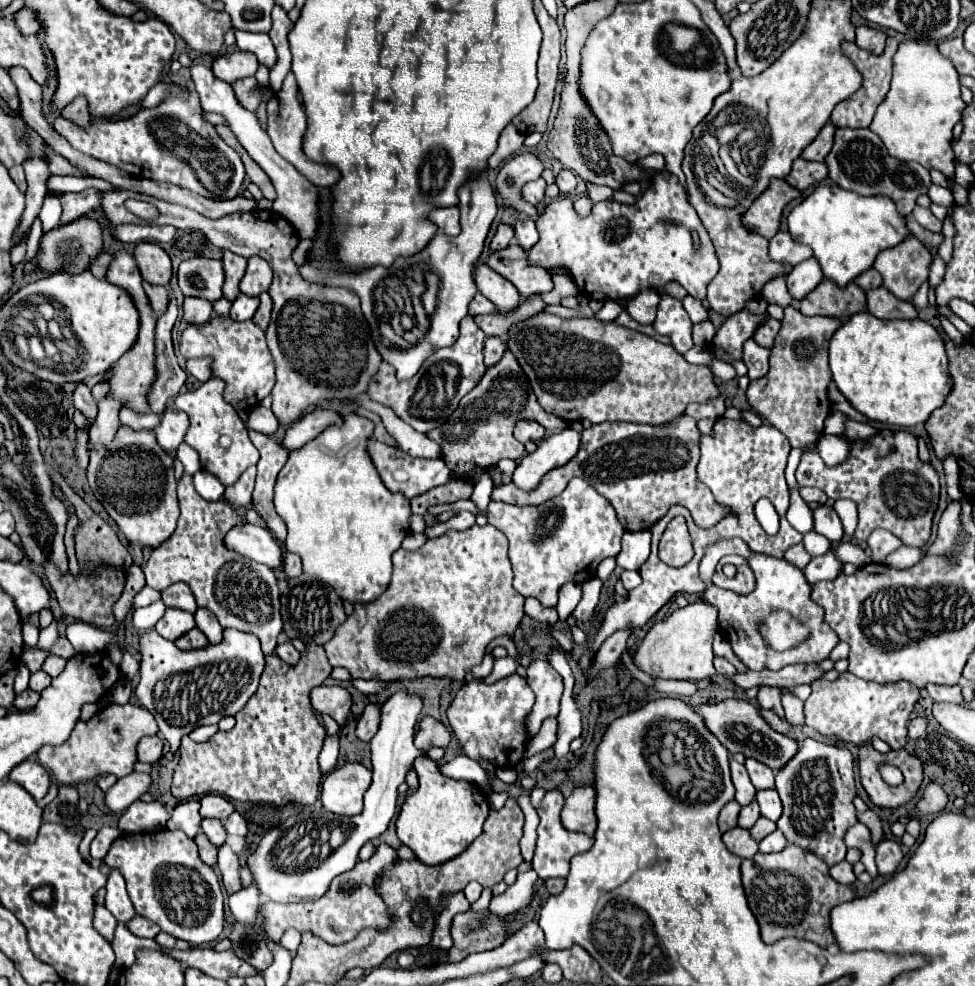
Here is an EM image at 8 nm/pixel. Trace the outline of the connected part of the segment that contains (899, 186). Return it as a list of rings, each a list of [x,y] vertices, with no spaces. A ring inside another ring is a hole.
[[[837,129],[835,145],[825,159],[829,177],[843,189],[859,195],[887,195],[897,203],[897,211],[907,217],[915,207],[915,199],[925,195],[931,187],[931,177],[925,167],[913,161],[893,159],[881,139],[871,129]]]

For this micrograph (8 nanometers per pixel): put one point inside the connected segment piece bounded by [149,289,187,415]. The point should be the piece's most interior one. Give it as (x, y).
(170, 377)

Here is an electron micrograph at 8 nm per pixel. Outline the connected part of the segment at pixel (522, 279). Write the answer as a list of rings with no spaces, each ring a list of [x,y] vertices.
[[[513,243],[507,249],[491,253],[487,265],[505,279],[509,279],[517,287],[521,297],[539,295],[553,289],[551,273],[541,267],[529,265],[527,251],[517,243]]]

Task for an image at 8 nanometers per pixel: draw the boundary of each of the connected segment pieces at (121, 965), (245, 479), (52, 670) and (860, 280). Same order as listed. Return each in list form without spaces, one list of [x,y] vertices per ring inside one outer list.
[[[119,923],[117,929],[115,929],[115,939],[111,941],[111,947],[113,947],[115,957],[117,957],[117,961],[115,961],[117,969],[127,969],[129,963],[133,963],[135,951],[137,951],[139,947],[159,951],[155,941],[141,939],[141,937],[137,937],[137,935],[133,935],[133,933],[127,929],[127,925],[121,925],[121,923]]]
[[[247,467],[243,471],[243,475],[237,479],[237,483],[233,483],[225,489],[225,501],[237,509],[247,507],[251,503],[253,483],[255,483],[255,467]]]
[[[49,655],[47,659],[45,659],[45,663],[43,663],[43,671],[45,673],[49,673],[51,677],[57,677],[61,671],[63,671],[63,667],[65,667],[65,659],[61,659],[61,657],[55,657],[55,655]]]
[[[867,269],[865,273],[857,275],[855,283],[863,289],[863,291],[869,291],[869,289],[877,289],[881,287],[881,275],[875,271],[875,269]]]

